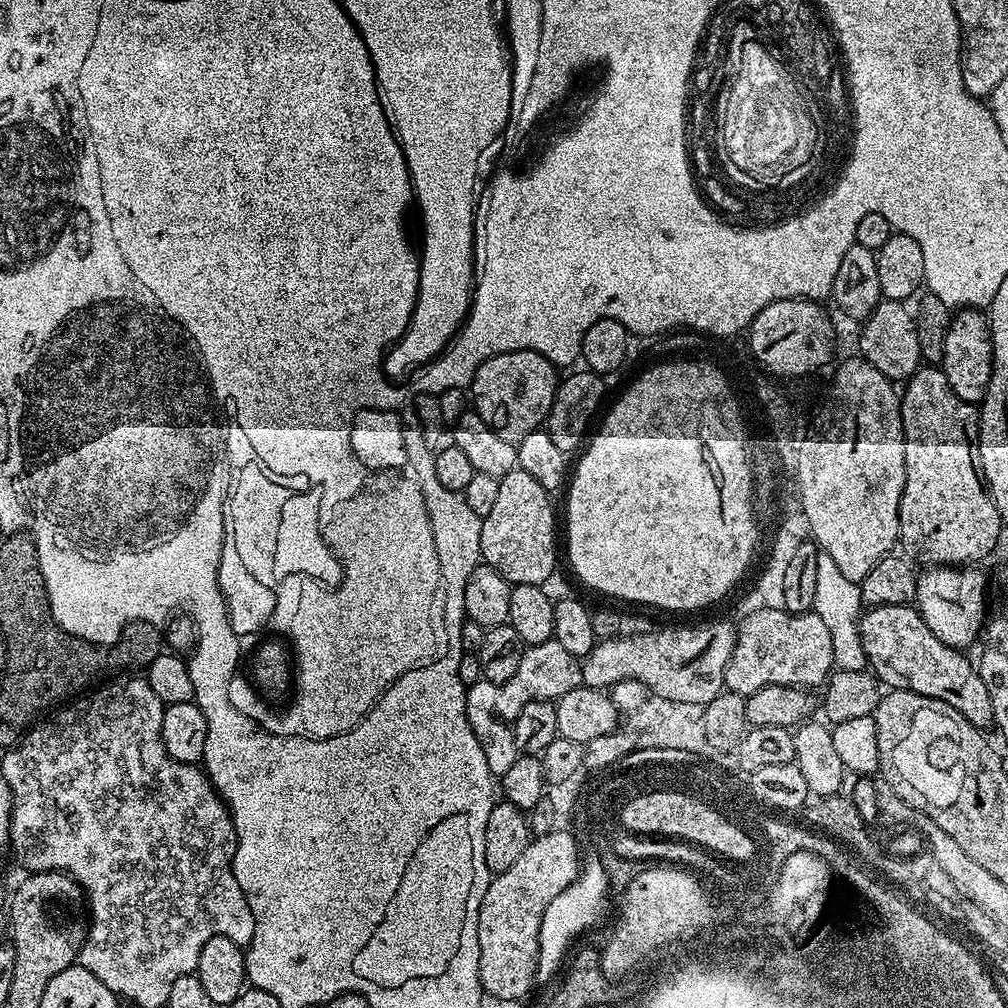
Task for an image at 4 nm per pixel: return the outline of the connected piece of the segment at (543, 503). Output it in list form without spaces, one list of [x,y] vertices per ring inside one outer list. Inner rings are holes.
[[[518,466],[498,480],[494,507],[482,518],[480,554],[483,563],[498,570],[513,586],[547,585],[556,568],[556,512],[552,500],[550,493]]]

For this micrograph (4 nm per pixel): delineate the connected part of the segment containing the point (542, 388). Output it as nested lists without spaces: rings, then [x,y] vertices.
[[[518,350],[492,356],[482,362],[474,374],[470,385],[471,407],[480,415],[482,422],[498,434],[498,438],[506,438],[506,442],[516,444],[547,421],[558,383],[556,371],[557,365],[542,358],[540,352]]]

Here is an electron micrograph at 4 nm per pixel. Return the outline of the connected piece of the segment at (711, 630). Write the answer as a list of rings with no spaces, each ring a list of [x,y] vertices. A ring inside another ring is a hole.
[[[716,620],[713,624],[696,624],[693,628],[664,628],[661,632],[644,632],[641,636],[632,636],[633,634],[621,634],[612,640],[602,640],[596,643],[590,650],[588,656],[582,660],[582,684],[585,688],[599,688],[601,690],[611,689],[612,685],[622,682],[623,680],[637,680],[642,682],[652,696],[661,696],[670,702],[694,702],[695,704],[706,705],[715,696],[725,691],[724,675],[726,674],[726,666],[730,662],[730,654],[736,645],[736,629],[735,623],[731,624],[728,620]]]

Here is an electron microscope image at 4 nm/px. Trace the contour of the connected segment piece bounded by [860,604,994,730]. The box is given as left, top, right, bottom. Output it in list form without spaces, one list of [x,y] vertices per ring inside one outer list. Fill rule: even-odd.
[[[883,604],[877,608],[869,607],[860,618],[860,641],[867,667],[881,685],[892,690],[908,688],[911,692],[917,692],[926,698],[938,698],[954,706],[954,710],[958,710],[958,714],[962,714],[962,718],[969,720],[976,728],[988,730],[988,727],[993,727],[990,690],[986,690],[986,682],[982,682],[979,667],[973,661],[971,664],[961,649],[946,646],[938,638],[934,638],[930,626],[926,626],[926,622],[912,604]]]

